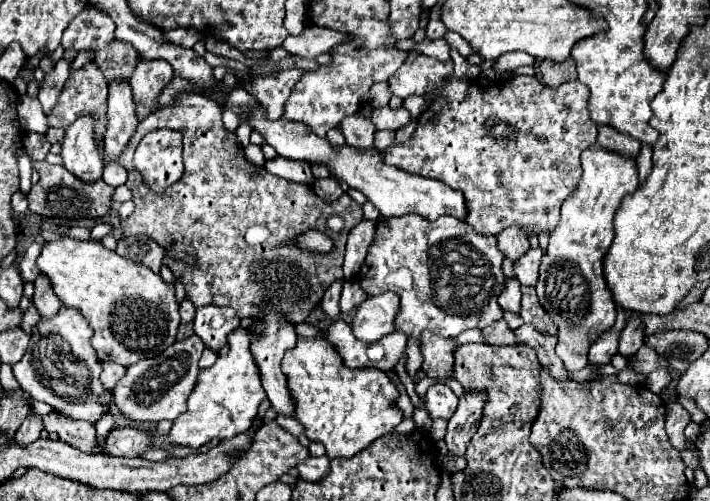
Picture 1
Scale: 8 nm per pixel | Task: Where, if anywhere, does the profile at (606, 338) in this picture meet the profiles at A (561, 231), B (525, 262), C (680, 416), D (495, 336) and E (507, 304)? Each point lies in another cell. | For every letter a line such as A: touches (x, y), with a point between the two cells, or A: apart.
A: touches (600, 334)
B: apart
C: apart
D: apart
E: apart

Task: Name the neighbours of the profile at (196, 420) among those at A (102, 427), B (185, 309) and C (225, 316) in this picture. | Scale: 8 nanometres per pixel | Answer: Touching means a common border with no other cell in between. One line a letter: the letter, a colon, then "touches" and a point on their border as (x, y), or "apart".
A: apart
B: apart
C: touches (231, 333)

